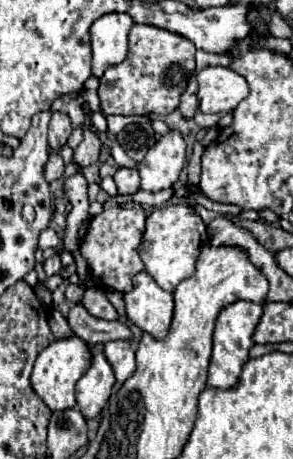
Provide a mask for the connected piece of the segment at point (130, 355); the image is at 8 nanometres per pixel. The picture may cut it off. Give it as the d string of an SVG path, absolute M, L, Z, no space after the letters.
M114 340L104 344L104 356L110 362L114 376L118 382L124 382L134 374L136 360L134 360L134 350L128 340Z

